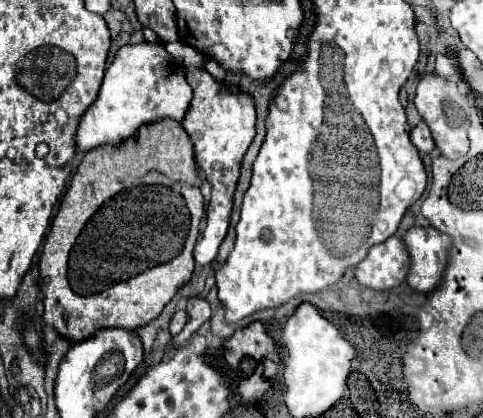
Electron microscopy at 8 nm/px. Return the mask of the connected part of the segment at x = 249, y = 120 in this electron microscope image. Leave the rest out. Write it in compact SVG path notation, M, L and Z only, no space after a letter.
M187 66L185 78L193 88L193 100L189 104L187 116L183 118L183 128L195 144L195 158L199 168L205 172L205 178L213 186L211 200L207 204L207 226L195 246L195 262L211 264L217 256L217 248L223 242L229 226L229 214L233 206L233 192L239 180L241 160L255 138L255 106L253 98L245 92L233 94L229 88L215 80L207 70Z

